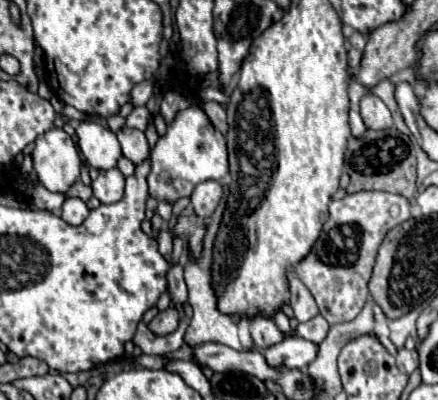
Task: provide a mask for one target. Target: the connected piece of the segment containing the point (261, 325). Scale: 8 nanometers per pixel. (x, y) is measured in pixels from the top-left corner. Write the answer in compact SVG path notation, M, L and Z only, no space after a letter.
M254 317L250 321L250 333L256 349L268 349L284 339L284 333L280 333L280 329L268 317Z

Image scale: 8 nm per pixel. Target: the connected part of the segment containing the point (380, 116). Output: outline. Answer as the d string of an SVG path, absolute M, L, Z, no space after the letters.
M364 95L360 101L360 115L368 129L390 129L392 115L390 109L376 95Z

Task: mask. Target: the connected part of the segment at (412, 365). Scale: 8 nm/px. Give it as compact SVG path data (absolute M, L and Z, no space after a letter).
M400 349L400 351L398 351L398 365L400 365L406 373L412 373L412 371L418 367L418 355L416 355L416 351Z

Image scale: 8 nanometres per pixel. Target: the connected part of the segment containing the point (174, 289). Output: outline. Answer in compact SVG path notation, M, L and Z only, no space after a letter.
M180 263L178 265L170 265L166 279L168 279L170 297L176 303L176 307L182 311L182 305L188 299L188 289L186 289L186 283L184 283L184 277L182 277L182 265Z

